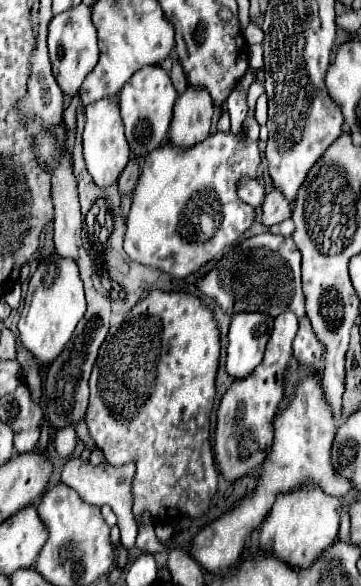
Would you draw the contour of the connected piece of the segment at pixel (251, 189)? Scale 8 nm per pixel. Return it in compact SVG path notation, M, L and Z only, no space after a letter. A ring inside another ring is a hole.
M255 180L243 182L243 186L239 188L239 198L251 206L261 206L265 200L265 188L259 182L255 184Z

